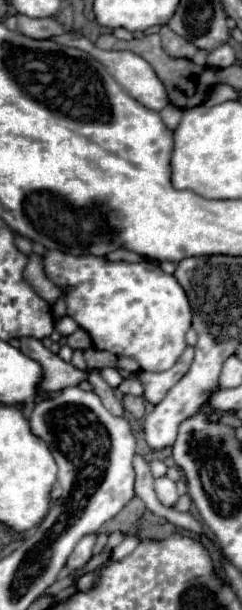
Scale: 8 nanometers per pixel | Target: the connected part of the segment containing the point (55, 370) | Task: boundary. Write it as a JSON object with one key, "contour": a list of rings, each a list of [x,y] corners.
{"contour":[[[24,337],[20,341],[22,341],[20,351],[24,351],[34,361],[38,361],[44,369],[44,381],[42,381],[44,391],[56,393],[56,391],[62,391],[66,387],[74,387],[74,385],[78,385],[80,381],[86,379],[84,371],[76,369],[72,363],[66,363],[56,353],[46,349],[40,339]]]}

